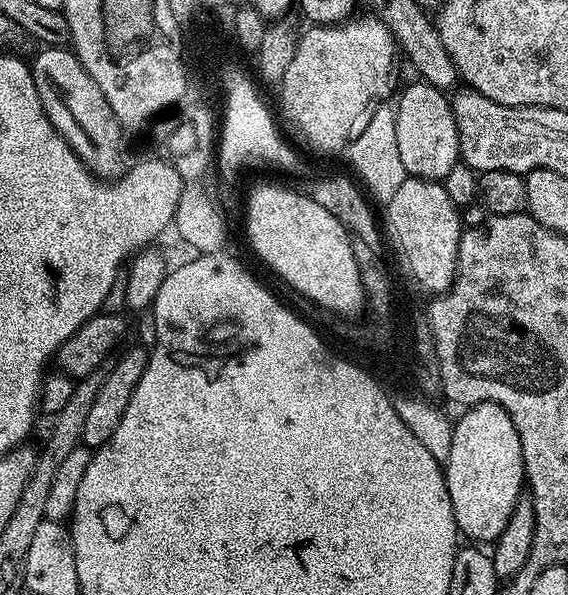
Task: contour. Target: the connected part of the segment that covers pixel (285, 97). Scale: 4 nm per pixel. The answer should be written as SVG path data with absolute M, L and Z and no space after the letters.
M366 16L367 18L348 17L346 20L336 22L334 24L311 24L306 28L307 31L298 35L295 43L295 51L293 52L293 60L289 60L289 68L285 68L285 76L277 84L279 90L279 102L283 105L283 114L299 129L299 134L312 146L315 150L339 150L348 145L358 137L359 133L369 124L370 117L373 116L375 107L387 98L386 94L391 89L394 91L395 86L395 54L397 58L397 43L395 37L389 32L389 28L385 23L374 16Z

